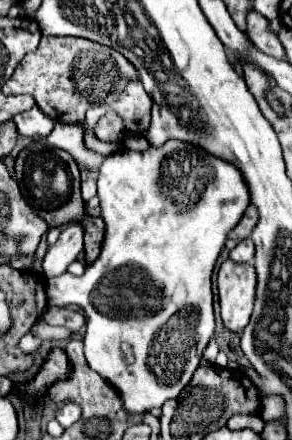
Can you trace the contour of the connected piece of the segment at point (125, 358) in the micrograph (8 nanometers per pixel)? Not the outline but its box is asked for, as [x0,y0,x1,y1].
[46,140,250,414]

